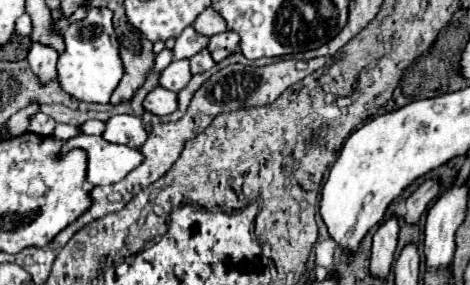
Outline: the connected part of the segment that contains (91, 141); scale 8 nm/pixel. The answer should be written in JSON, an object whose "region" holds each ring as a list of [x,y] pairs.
{"region":[[[80,134],[70,138],[64,150],[72,148],[84,148],[88,152],[88,182],[92,186],[116,184],[144,162],[140,150],[106,142],[102,136]]]}

